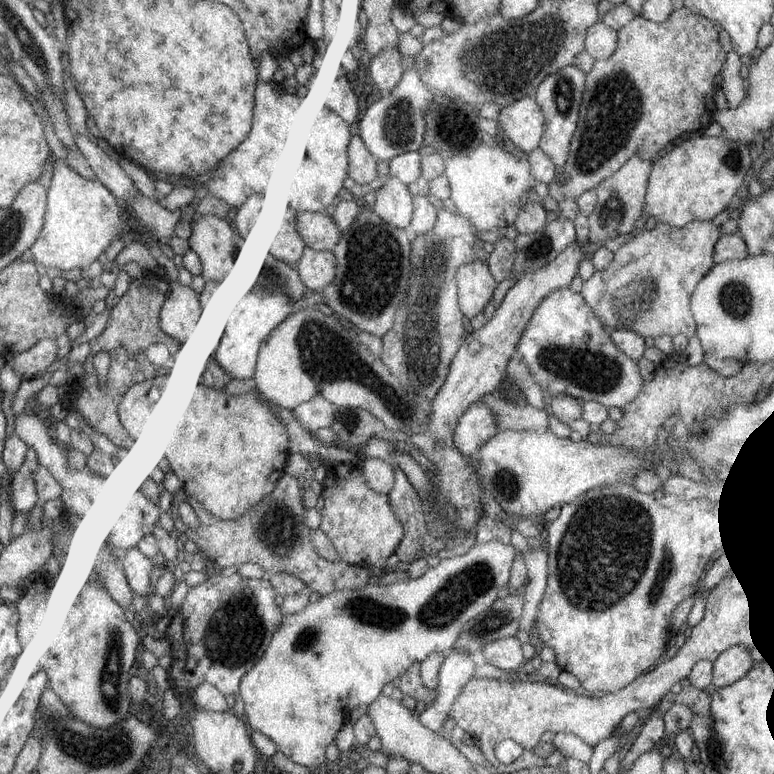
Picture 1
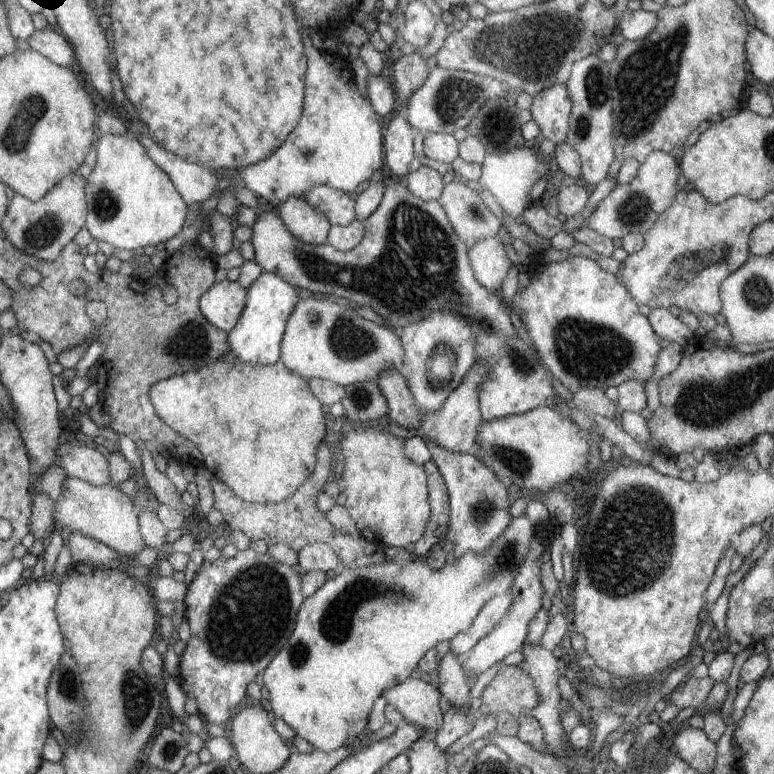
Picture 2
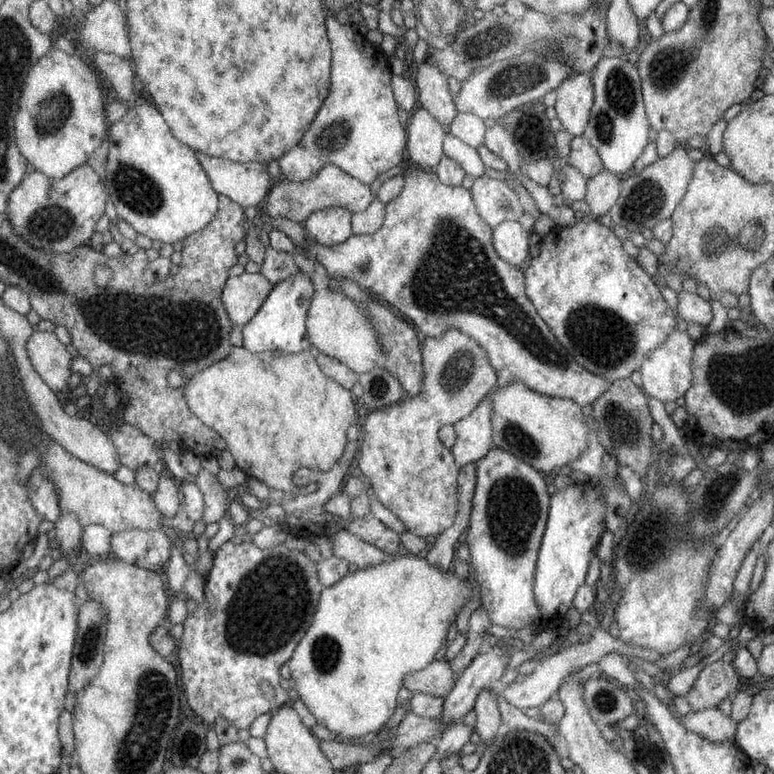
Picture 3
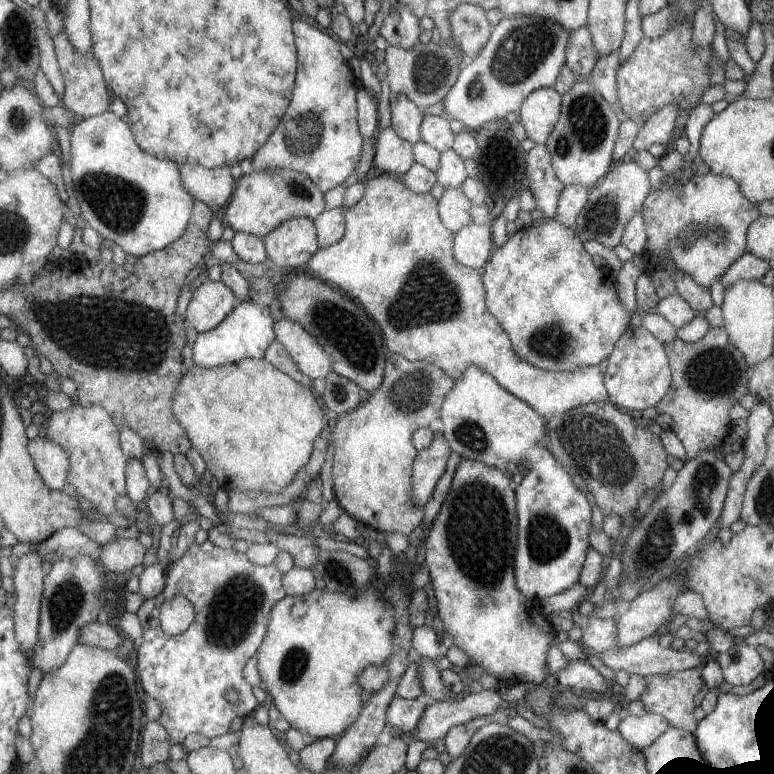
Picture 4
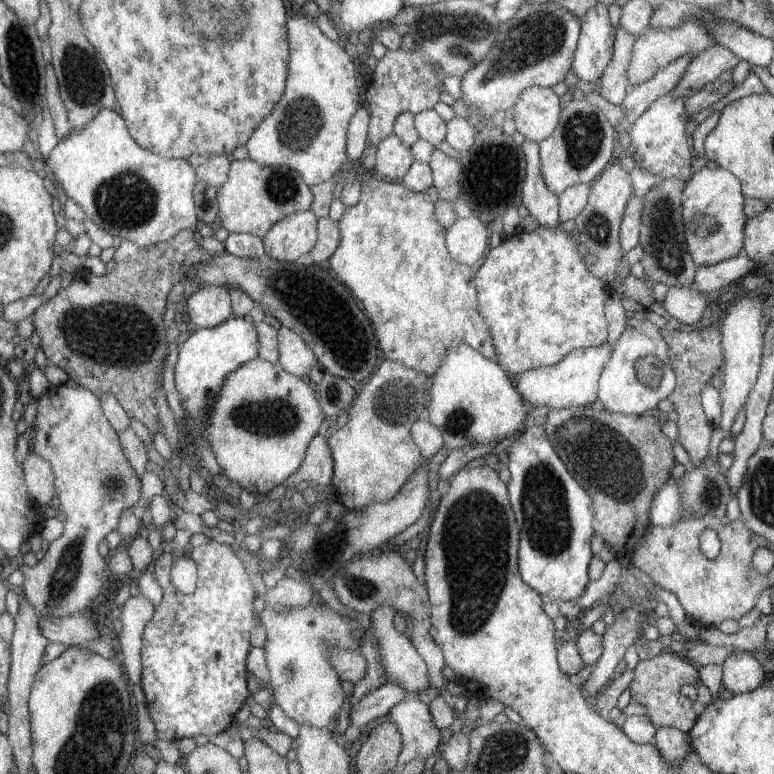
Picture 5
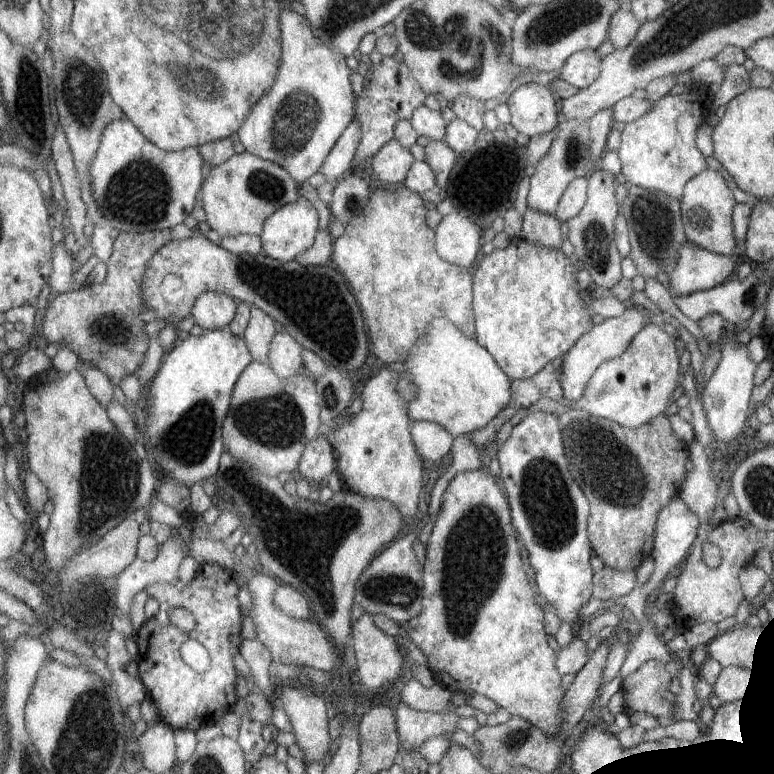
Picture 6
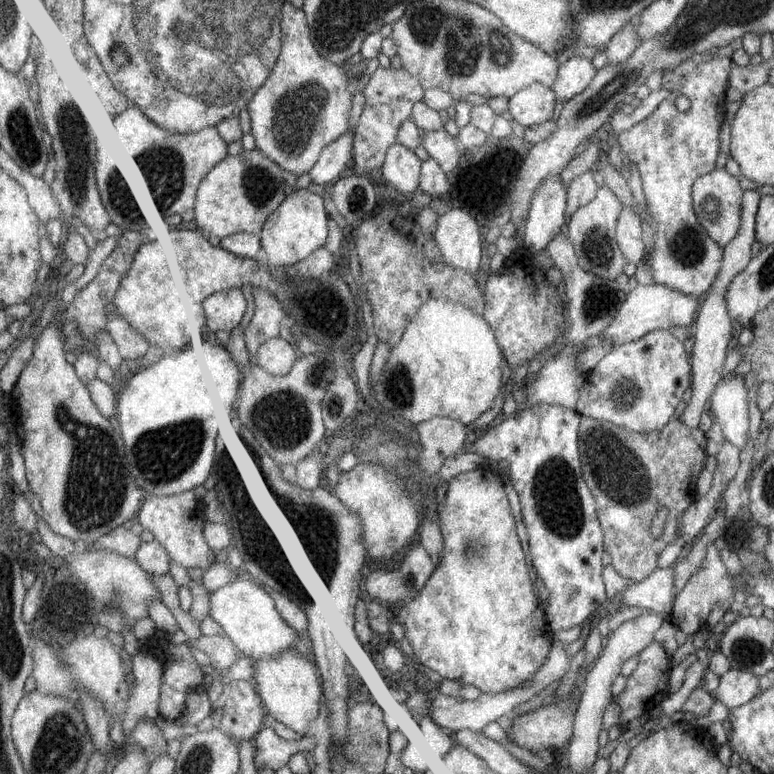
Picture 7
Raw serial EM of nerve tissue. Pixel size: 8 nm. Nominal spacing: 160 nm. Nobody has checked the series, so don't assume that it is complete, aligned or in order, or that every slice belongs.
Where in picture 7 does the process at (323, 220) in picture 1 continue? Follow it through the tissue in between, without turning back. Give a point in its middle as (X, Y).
(237, 196)

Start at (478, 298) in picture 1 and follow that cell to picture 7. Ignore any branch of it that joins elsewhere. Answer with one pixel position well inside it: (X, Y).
(455, 233)

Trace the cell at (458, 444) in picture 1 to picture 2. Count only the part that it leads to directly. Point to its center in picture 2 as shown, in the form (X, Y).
(410, 263)

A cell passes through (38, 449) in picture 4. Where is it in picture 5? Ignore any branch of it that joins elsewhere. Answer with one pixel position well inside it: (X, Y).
(39, 475)

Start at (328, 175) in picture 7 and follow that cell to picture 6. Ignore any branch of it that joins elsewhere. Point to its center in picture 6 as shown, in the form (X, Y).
(341, 154)

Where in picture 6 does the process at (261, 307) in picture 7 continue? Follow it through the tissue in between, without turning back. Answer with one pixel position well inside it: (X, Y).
(259, 332)

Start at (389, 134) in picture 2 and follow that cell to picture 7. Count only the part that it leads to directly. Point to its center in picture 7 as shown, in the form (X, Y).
(401, 168)

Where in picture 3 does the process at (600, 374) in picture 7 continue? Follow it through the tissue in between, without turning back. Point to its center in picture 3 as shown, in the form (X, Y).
(667, 373)

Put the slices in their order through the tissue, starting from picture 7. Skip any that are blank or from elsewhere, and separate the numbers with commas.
7, 6, 5, 4, 3, 2, 1

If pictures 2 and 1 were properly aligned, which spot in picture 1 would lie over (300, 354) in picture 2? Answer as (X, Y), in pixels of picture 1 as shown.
(270, 374)

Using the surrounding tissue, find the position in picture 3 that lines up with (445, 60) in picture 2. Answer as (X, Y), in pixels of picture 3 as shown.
(475, 51)

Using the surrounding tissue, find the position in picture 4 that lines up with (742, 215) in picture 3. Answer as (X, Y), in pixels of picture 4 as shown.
(712, 224)

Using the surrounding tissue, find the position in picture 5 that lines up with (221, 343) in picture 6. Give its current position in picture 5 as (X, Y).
(221, 343)

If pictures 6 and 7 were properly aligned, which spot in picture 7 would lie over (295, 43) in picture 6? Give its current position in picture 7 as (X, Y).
(307, 37)

